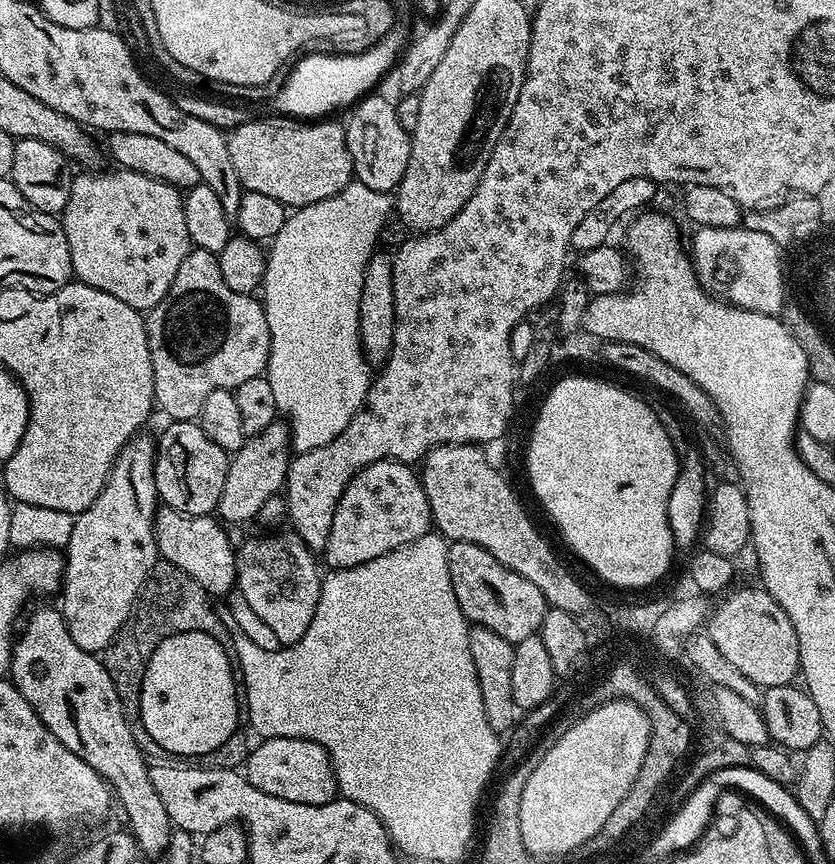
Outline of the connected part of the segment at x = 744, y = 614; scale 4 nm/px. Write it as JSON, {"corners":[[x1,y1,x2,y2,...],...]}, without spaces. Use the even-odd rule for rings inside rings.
{"corners":[[755,587,729,591,723,597,725,600,711,609,706,633,723,657,759,689,792,684,800,672,798,634,790,618,786,618,786,610,782,610,782,606,778,606,763,587]]}

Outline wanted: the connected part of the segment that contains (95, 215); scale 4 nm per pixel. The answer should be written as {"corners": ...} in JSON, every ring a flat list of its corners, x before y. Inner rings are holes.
{"corners":[[96,170,81,171,84,173,82,173,81,176,79,173,79,175,73,179,72,185,70,186,70,198,66,202,62,213,66,242,70,242,72,275,79,283,85,284,86,286,94,286,94,290,106,290,106,294,111,294,113,298,119,298,122,302,126,302,126,306,130,306,135,312,147,314,151,312,154,306,158,306,158,302,162,302,162,298,166,298,166,294,174,282,174,274,178,274,178,266,182,266,182,258,186,258,186,254,193,249,190,230,186,230,184,197,181,189,176,188,172,184,162,182,158,178,150,178,146,174,138,174,137,172,129,172,127,170,112,170,116,172,92,171]]}

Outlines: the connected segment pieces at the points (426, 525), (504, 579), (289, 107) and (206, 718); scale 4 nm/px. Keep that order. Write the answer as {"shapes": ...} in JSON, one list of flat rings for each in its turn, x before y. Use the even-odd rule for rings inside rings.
{"shapes":[[[383,460,366,466,348,483,338,506,330,538,322,553,329,569,362,566,382,554,390,554,425,536,433,527,430,502,419,475,398,460]],[[461,540,449,543,448,565,458,606,473,625,494,630,494,634,501,635,506,638,506,642,515,645,522,642,522,638,530,638,539,633,550,605,544,599,542,590,534,586,534,582,502,566,502,562,498,562,490,550,482,550,482,546]],[[396,24,385,31,380,41,357,56,339,54,308,54,297,59,288,81,274,99,275,111,289,118,324,118,335,108,347,109,369,95,404,52,410,31,404,24]],[[183,632,166,638,156,647,150,662,146,666,146,674,140,691,138,711,142,727,154,738,157,749,161,753,169,752,169,757,184,758,180,756,196,756,203,758,232,732,237,731,236,724,236,696,238,700,238,680,232,677,234,664,228,661,229,649,219,644,210,634,205,632]]]}

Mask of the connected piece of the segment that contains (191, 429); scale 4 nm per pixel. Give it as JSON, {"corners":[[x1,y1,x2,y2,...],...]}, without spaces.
{"corners":[[177,420,167,426,169,428,161,434,160,441,154,444,152,473,156,479,157,497,167,507,186,514,207,516,215,513,226,486,229,453,211,440,200,429,199,423]]}

